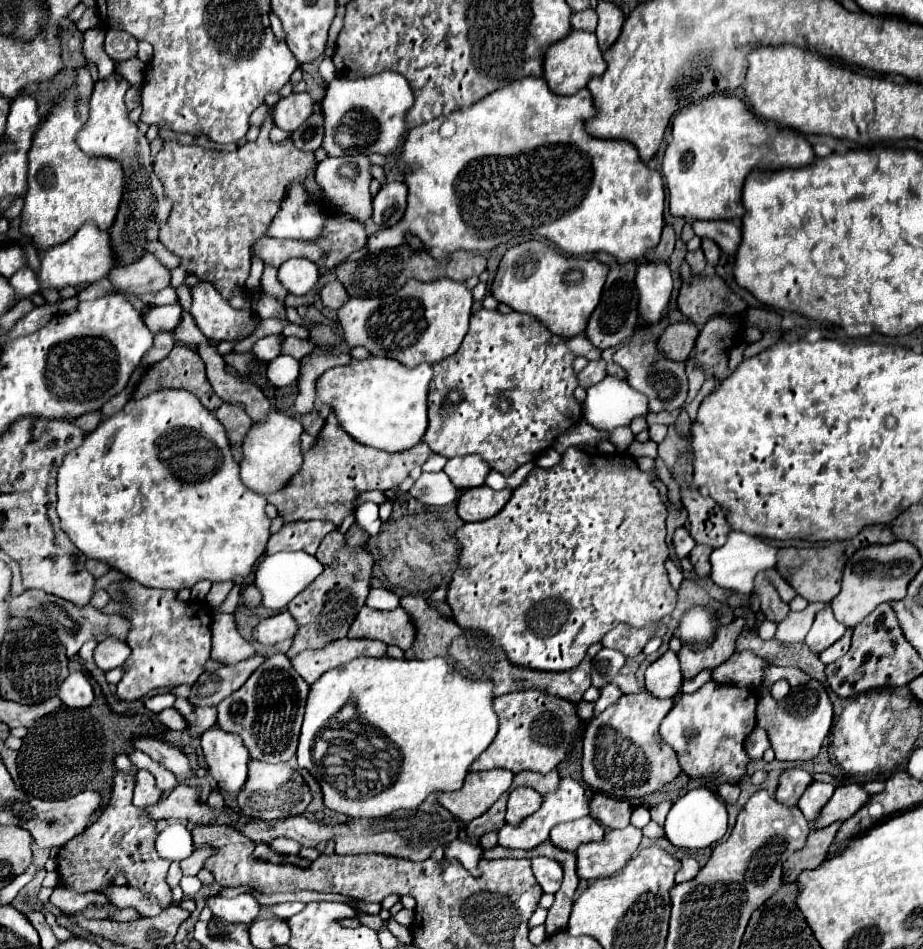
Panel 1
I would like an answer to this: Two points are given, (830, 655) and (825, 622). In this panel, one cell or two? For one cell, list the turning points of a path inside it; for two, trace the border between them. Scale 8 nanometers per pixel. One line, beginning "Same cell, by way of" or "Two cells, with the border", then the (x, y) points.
Two cells, with the border (818, 655), (823, 650), (829, 648), (829, 646), (836, 644), (837, 640), (840, 640), (846, 634), (846, 631), (848, 629)

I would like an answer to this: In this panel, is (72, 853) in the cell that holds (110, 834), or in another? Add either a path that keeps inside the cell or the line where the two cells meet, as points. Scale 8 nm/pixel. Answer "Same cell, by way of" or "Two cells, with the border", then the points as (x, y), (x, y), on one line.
Same cell, by way of (101, 842), (81, 845)

